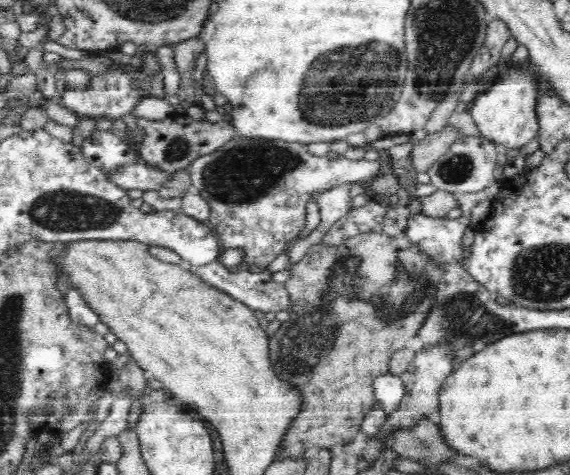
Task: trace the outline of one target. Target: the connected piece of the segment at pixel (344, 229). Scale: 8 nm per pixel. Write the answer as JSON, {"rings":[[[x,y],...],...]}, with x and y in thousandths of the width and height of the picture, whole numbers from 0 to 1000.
{"rings":[[[653,423],[637,436],[619,438],[616,448],[584,472],[565,509],[570,518],[598,518],[609,501],[628,499],[630,493],[672,491],[672,457],[679,448],[672,432]]]}

